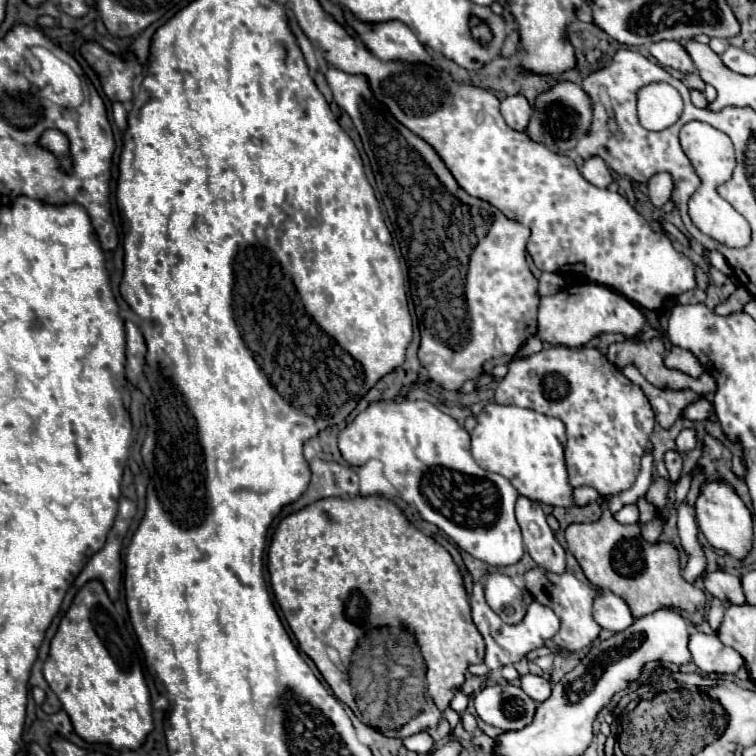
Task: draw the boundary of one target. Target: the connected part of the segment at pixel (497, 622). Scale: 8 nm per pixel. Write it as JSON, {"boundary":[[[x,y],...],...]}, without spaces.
{"boundary":[[[475,584],[473,588],[473,594],[471,594],[471,608],[473,608],[473,622],[477,626],[477,630],[481,632],[481,636],[485,638],[485,646],[487,646],[487,654],[485,654],[485,660],[483,664],[479,666],[469,666],[469,672],[479,676],[481,680],[485,680],[493,670],[499,670],[503,668],[505,664],[513,664],[513,662],[519,662],[523,656],[527,656],[527,652],[539,648],[545,644],[545,640],[551,640],[555,636],[555,632],[559,632],[559,618],[555,616],[555,612],[551,612],[551,608],[547,608],[545,604],[539,604],[537,600],[531,600],[529,602],[529,608],[527,608],[527,614],[525,618],[515,624],[515,626],[509,626],[505,624],[491,608],[489,604],[485,602],[485,592],[483,592],[483,584]]]}

